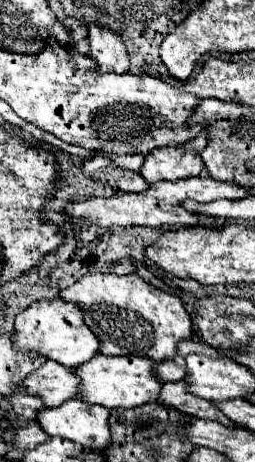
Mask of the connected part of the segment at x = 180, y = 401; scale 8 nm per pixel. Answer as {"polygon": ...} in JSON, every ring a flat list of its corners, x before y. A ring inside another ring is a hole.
{"polygon":[[183,380,163,382,161,384,161,396,157,396,157,402,163,406,171,406,171,408,187,414,187,416,215,420,215,422,221,422,223,426,235,426,221,410,215,408,213,402,189,394,187,384]]}

